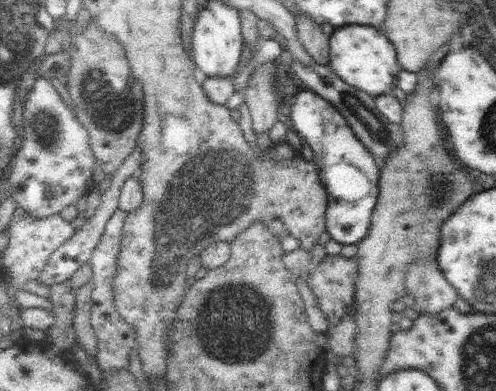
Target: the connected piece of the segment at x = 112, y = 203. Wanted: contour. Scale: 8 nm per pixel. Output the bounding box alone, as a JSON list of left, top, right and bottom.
[38,147,143,286]

